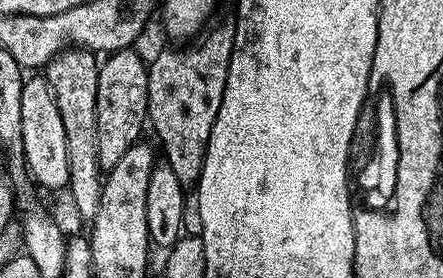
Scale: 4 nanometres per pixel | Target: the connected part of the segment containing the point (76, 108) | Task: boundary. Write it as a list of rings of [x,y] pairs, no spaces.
[[[67,48],[65,52],[59,52],[44,69],[44,75],[52,94],[56,98],[56,106],[60,109],[60,119],[64,122],[64,142],[68,142],[68,193],[74,199],[74,208],[86,219],[93,221],[94,215],[100,210],[100,194],[102,193],[102,181],[104,170],[98,164],[96,154],[96,82],[98,81],[98,69],[100,60],[95,53],[87,52],[84,48]]]

